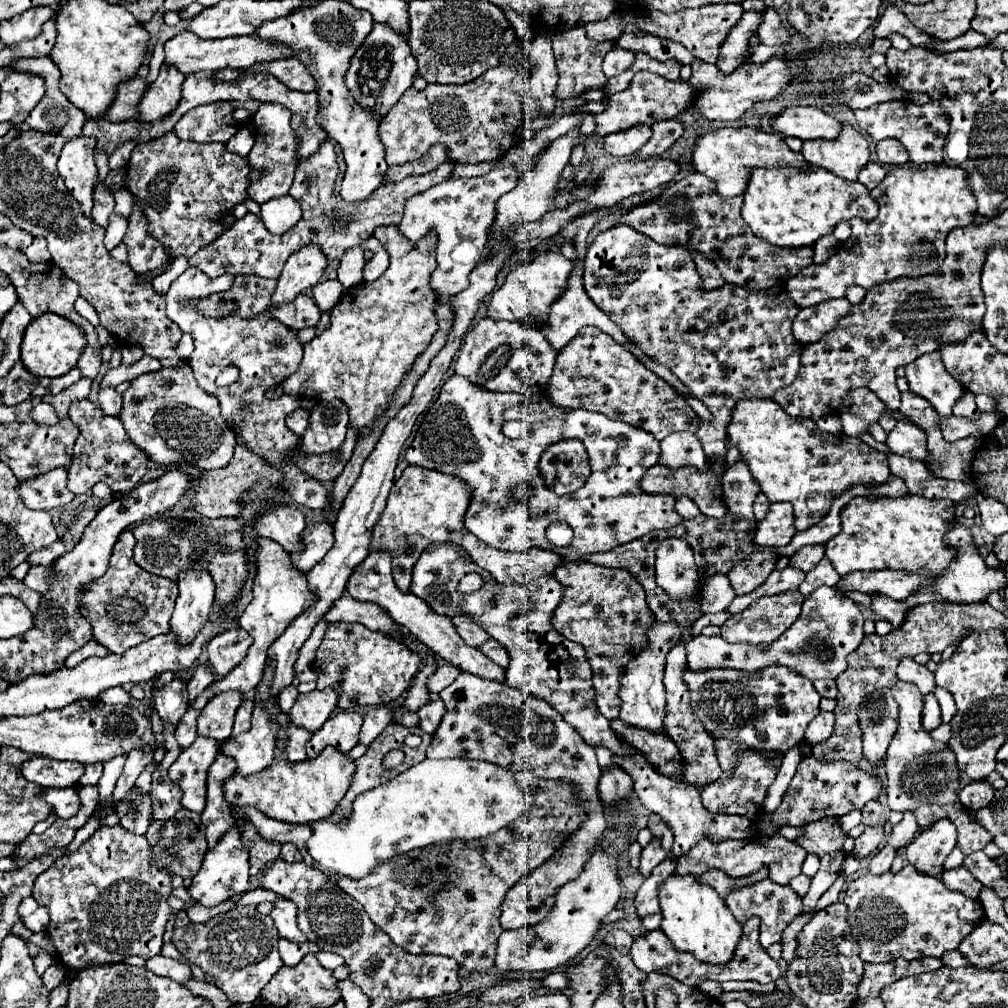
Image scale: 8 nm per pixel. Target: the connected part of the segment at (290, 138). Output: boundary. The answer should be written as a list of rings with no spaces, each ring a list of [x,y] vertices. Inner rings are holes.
[[[273,102],[259,104],[259,108],[255,112],[251,112],[251,116],[249,116],[251,130],[255,134],[255,146],[247,156],[247,160],[251,164],[251,184],[247,188],[247,194],[257,204],[261,204],[269,198],[285,196],[293,184],[297,140],[289,126],[289,118],[291,118],[291,112]]]

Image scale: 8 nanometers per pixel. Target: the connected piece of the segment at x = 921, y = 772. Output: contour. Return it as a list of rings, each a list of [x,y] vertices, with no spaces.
[[[897,680],[891,688],[893,698],[899,704],[899,728],[889,744],[887,758],[885,758],[885,770],[887,770],[887,798],[889,808],[899,812],[913,812],[919,826],[929,826],[939,818],[949,818],[957,824],[959,842],[957,846],[967,856],[971,852],[983,850],[985,844],[991,840],[991,834],[975,824],[963,810],[963,804],[957,796],[959,786],[959,772],[955,764],[953,752],[947,748],[947,744],[933,742],[927,732],[921,728],[921,708],[923,708],[923,694],[915,684]]]

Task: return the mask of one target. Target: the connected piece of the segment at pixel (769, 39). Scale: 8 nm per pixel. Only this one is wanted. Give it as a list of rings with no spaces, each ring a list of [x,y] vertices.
[[[771,6],[763,16],[763,24],[759,24],[759,38],[763,44],[769,44],[769,46],[789,42],[789,38],[791,38],[789,28],[781,22],[779,14]]]

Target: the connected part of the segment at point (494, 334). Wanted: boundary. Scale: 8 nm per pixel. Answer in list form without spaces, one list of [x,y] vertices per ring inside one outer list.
[[[483,318],[467,332],[463,346],[459,348],[459,356],[453,362],[453,372],[467,376],[473,384],[487,390],[531,396],[547,386],[547,380],[551,378],[551,364],[555,364],[555,350],[537,328],[529,328],[519,322]]]

